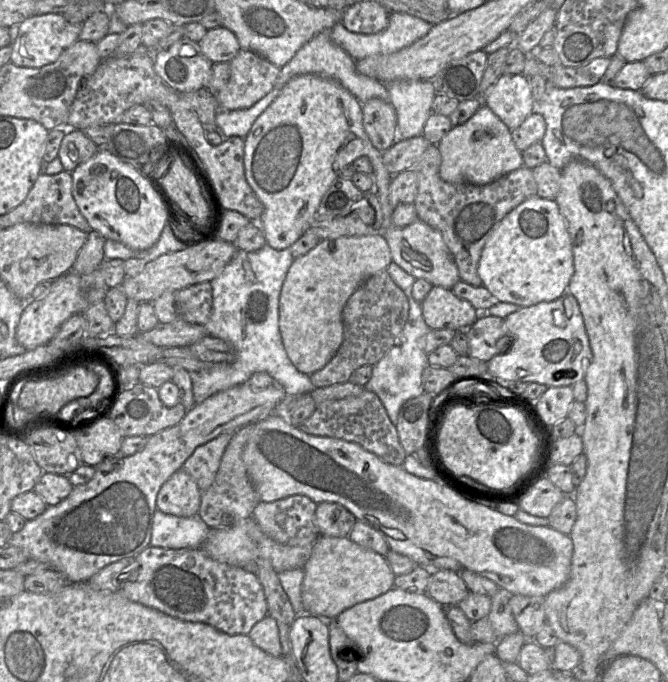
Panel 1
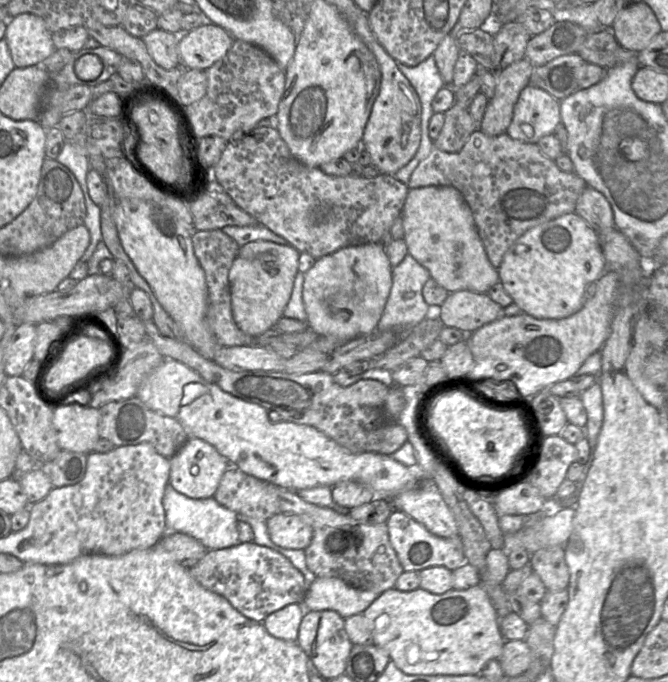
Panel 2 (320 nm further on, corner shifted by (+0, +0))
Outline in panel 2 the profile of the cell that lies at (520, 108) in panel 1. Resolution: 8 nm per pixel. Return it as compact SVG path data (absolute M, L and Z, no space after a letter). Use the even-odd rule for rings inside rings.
M529 84L514 106L507 134L521 142L537 144L542 137L554 133L560 122L560 101Z

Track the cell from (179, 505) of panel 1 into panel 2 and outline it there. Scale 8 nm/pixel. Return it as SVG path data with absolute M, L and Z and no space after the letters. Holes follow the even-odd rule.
M190 437L170 459L169 484L177 492L189 498L211 498L214 496L228 466L228 460L212 445L199 438Z

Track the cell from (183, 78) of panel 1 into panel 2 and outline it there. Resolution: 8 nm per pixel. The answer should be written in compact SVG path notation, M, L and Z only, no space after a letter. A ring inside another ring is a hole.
M156 28L142 37L142 41L154 62L160 67L172 69L180 66L179 35Z

